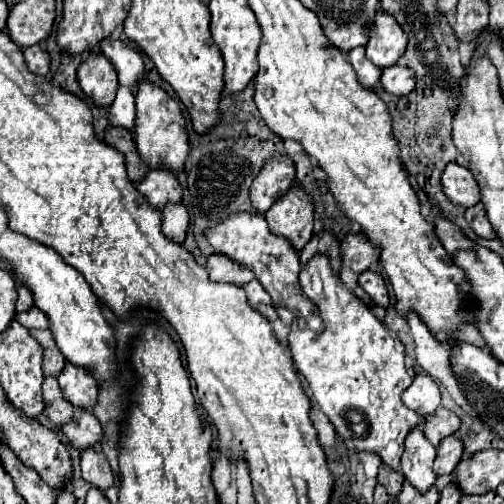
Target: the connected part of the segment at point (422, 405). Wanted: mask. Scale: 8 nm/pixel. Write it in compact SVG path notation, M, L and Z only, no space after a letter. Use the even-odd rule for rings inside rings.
M416 375L412 385L402 393L402 401L418 415L432 415L440 407L440 389L428 375Z

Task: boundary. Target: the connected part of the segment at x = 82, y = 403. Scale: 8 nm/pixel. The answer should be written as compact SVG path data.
M66 365L64 373L58 377L64 399L70 401L78 409L92 411L98 403L98 383L84 373L84 369L74 369L74 365Z

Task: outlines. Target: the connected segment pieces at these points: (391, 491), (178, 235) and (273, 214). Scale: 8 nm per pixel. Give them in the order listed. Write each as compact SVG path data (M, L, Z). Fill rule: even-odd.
M380 465L380 473L378 473L378 483L382 483L386 487L386 493L390 499L396 499L398 493L402 491L404 485L404 475L400 471L392 471L384 465Z
M182 203L168 205L168 209L162 211L162 233L182 245L186 239L186 229L188 229L188 211Z
M294 183L288 189L286 197L282 197L268 213L264 215L272 233L286 237L294 249L304 249L312 237L314 217L312 217L312 203L308 195Z

